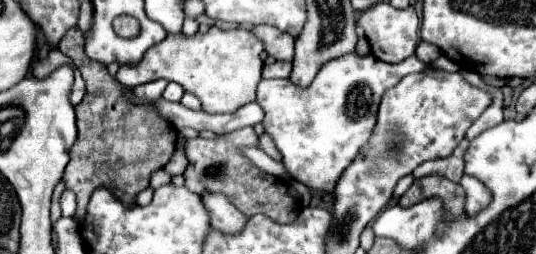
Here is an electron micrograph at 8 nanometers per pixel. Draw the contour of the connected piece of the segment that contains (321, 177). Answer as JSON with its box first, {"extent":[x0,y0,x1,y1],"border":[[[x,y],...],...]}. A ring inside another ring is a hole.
{"extent":[256,52,460,190],"border":[[[352,52],[326,62],[316,74],[314,82],[306,88],[285,79],[262,79],[256,96],[256,102],[266,114],[262,124],[282,154],[282,164],[290,176],[312,190],[334,190],[342,172],[352,164],[372,136],[382,94],[390,86],[398,84],[404,76],[422,72],[428,66],[444,68],[448,72],[460,70],[458,64],[444,54],[432,64],[420,62],[418,56],[410,56],[398,64],[388,64],[378,58],[360,58]],[[354,88],[356,94],[352,94]]]}

